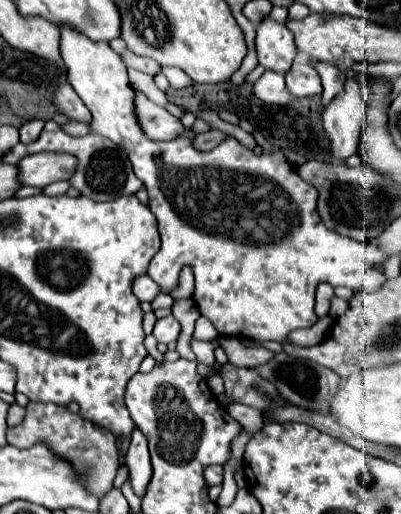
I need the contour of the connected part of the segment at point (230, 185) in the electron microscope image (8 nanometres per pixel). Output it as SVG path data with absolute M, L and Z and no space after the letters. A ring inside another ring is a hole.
M59 28L61 32L61 44L59 44L59 50L61 50L61 58L65 62L65 66L69 68L69 82L73 86L73 90L77 92L77 96L83 100L83 104L89 108L91 112L91 130L99 136L105 136L109 138L113 144L117 144L119 148L125 150L127 158L131 160L133 164L133 172L139 180L143 180L147 192L149 192L149 208L151 212L155 214L157 218L157 230L159 230L159 236L161 236L161 250L153 256L151 264L149 264L149 276L161 286L161 290L165 294L171 292L171 288L175 288L177 284L177 278L179 278L179 272L183 266L191 266L193 268L193 276L195 276L195 292L193 292L193 300L201 312L201 316L209 318L213 322L213 326L217 328L217 332L221 336L237 336L237 338L249 338L249 340L255 340L255 342L265 342L265 340L275 340L275 342L283 342L289 332L297 330L297 328L309 328L317 322L317 316L315 316L315 288L319 282L329 282L331 286L347 286L347 288L359 288L359 290L379 290L381 284L385 282L385 274L383 274L383 262L385 262L385 254L373 246L371 242L357 242L357 240L351 240L347 236L339 236L337 232L329 232L325 228L325 224L319 220L319 214L317 214L317 190L307 184L305 180L299 178L299 174L295 172L295 168L287 162L287 158L283 156L281 150L277 152L271 152L271 154L253 154L251 150L247 150L245 146L241 146L233 136L229 136L225 142L221 142L219 146L215 146L211 152L199 152L191 146L191 138L175 138L173 142L157 142L157 140L151 140L147 138L145 134L141 134L141 128L139 128L139 120L135 116L135 90L133 86L129 84L129 78L127 78L127 68L121 60L121 56L117 52L111 50L111 46L107 42L93 42L93 40L87 40L87 36L83 36L81 32L75 32L75 28Z

